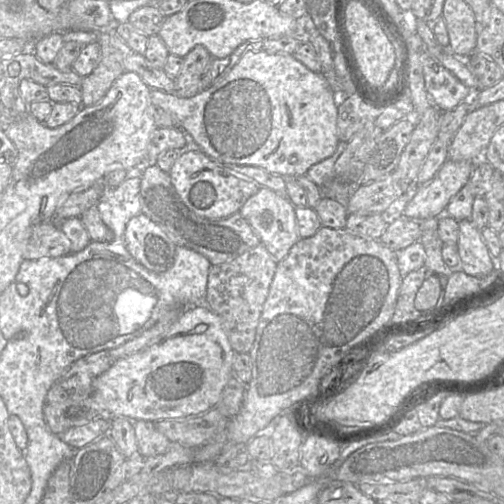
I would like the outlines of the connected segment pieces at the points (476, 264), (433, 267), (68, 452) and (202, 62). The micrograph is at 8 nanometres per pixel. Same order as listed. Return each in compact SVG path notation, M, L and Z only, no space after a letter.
M470 220L459 221L458 225L457 250L462 272L477 278L488 276L496 270L496 259L491 257L480 230Z
M438 218L412 219L420 224L422 243L425 250L424 267L440 278L443 290L452 270L444 263L442 258L443 242L438 235Z
M50 430L49 433L31 432L28 442L31 443L28 464L32 478L30 495L39 501L51 475L61 463L73 456L76 449Z
M195 46L183 57L179 74L174 78L174 93L179 97L193 97L202 91L200 80L213 57L201 46Z

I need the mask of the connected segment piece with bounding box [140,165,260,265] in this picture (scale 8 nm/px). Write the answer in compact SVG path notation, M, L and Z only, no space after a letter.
M146 165L140 176L142 214L158 224L177 246L203 255L211 265L228 262L260 243L251 225L239 213L222 219L208 219L196 215L180 199L168 172L159 166Z

